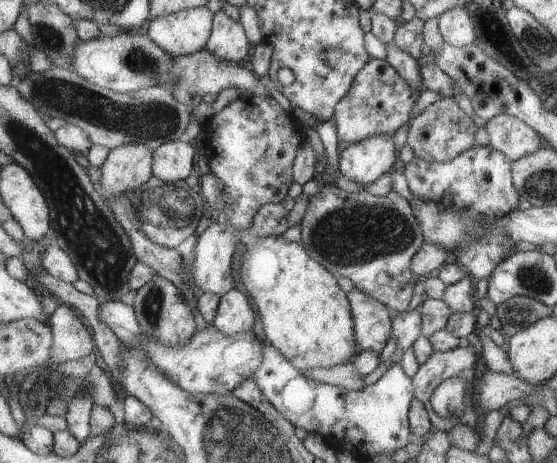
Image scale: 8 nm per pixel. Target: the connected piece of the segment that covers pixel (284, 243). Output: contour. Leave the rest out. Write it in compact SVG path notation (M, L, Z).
M268 235L252 238L245 246L240 281L256 304L265 341L300 372L350 362L356 354L354 321L336 276L312 259L300 240L289 242L284 235Z

